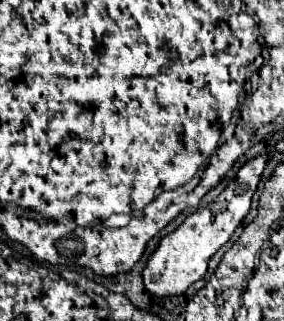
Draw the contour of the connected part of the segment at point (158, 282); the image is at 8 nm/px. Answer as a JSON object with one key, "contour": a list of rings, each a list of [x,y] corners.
{"contour":[[[258,155],[254,159],[250,159],[236,175],[236,181],[230,183],[230,187],[224,189],[224,193],[218,197],[218,205],[208,205],[206,209],[196,211],[194,215],[190,215],[176,231],[168,233],[158,249],[154,251],[154,255],[148,259],[146,269],[142,271],[144,277],[144,285],[148,289],[150,295],[154,297],[174,297],[174,295],[184,295],[186,289],[200,281],[208,269],[208,261],[210,257],[228,243],[228,239],[232,237],[234,229],[240,225],[240,221],[248,215],[250,211],[252,197],[256,193],[256,187],[260,183],[262,171],[266,167],[268,157],[266,155]]]}

